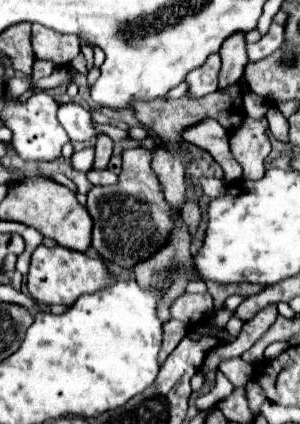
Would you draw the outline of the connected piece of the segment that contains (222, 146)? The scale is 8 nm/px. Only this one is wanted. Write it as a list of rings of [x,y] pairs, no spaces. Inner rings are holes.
[[[204,120],[202,124],[198,124],[198,128],[190,128],[184,140],[206,150],[222,166],[226,182],[234,182],[242,176],[242,168],[238,166],[230,152],[226,132],[222,132],[222,126],[216,120]]]

